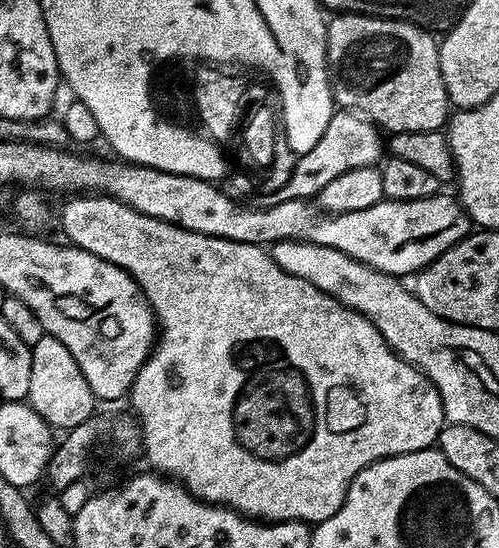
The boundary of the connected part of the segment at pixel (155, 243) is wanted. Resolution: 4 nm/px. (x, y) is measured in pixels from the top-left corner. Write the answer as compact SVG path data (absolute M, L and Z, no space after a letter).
M82 194L77 198L70 198L66 204L66 209L62 212L62 220L66 223L66 232L70 235L69 243L76 248L83 248L92 254L96 254L100 258L104 258L108 262L112 262L116 266L120 266L132 277L138 284L138 288L146 296L150 309L154 311L154 319L156 321L156 343L150 350L146 361L140 366L140 370L136 374L136 378L130 386L128 393L128 401L130 400L129 411L136 417L138 426L142 430L142 446L141 451L146 452L146 460L151 469L155 473L161 474L167 478L176 478L177 483L195 496L198 500L207 500L209 504L220 504L224 508L232 508L236 512L241 512L243 516L251 517L255 520L263 522L273 522L275 520L300 520L304 524L311 526L324 522L328 518L332 518L332 514L336 514L336 510L340 510L340 506L344 502L344 498L348 494L348 486L352 482L352 478L356 478L356 474L360 474L360 470L364 470L373 460L383 460L389 456L399 456L400 454L408 454L416 450L424 450L431 447L437 441L438 435L441 434L446 424L446 411L442 408L442 399L438 393L438 387L425 376L419 368L413 368L406 360L401 360L398 355L388 346L388 342L380 334L380 330L376 330L376 326L368 318L364 318L364 314L360 314L354 308L344 306L336 298L332 298L324 290L320 290L316 286L312 286L312 282L304 282L304 278L296 278L296 274L288 274L288 270L281 263L278 264L273 260L275 257L271 255L265 247L256 244L245 244L244 242L236 242L235 240L225 240L219 236L209 236L208 234L200 234L192 230L184 230L175 224L169 224L163 220L156 218L148 218L144 214L140 214L136 210L132 210L132 206L128 206L119 200L113 200L111 196L100 196L97 194Z

